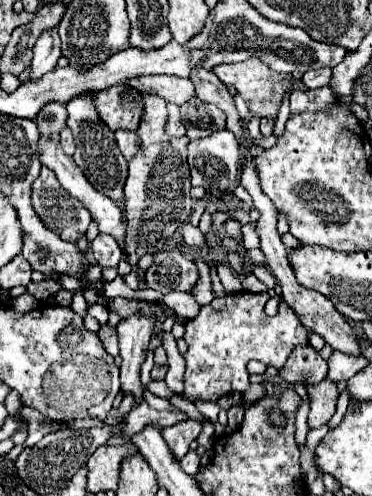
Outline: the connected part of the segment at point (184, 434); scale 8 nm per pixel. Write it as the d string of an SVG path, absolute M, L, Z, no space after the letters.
M185 420L185 422L179 422L175 426L169 426L169 428L161 430L161 434L163 434L163 438L165 438L171 454L179 462L189 452L191 442L197 440L199 432L201 432L201 424L197 420Z

